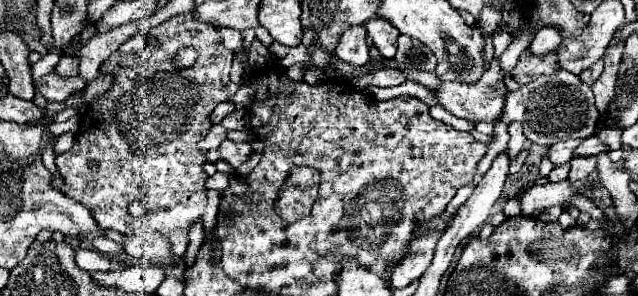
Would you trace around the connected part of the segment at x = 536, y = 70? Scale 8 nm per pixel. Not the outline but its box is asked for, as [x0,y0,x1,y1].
[512,50,558,84]

